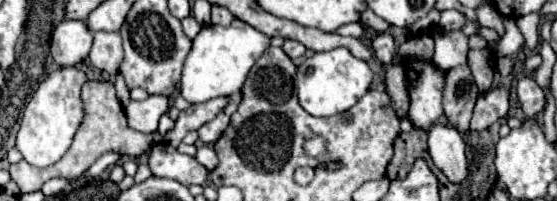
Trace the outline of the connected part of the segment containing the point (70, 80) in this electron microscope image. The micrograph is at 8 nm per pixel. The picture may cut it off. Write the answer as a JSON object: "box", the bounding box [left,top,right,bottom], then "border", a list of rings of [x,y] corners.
{"box":[16,66,86,168],"border":[[[66,66],[48,72],[40,82],[30,102],[24,108],[20,130],[16,134],[16,148],[22,152],[24,160],[32,166],[44,168],[56,164],[72,144],[74,134],[78,132],[84,118],[84,104],[80,98],[80,88],[86,82],[86,74],[80,68]]]}

